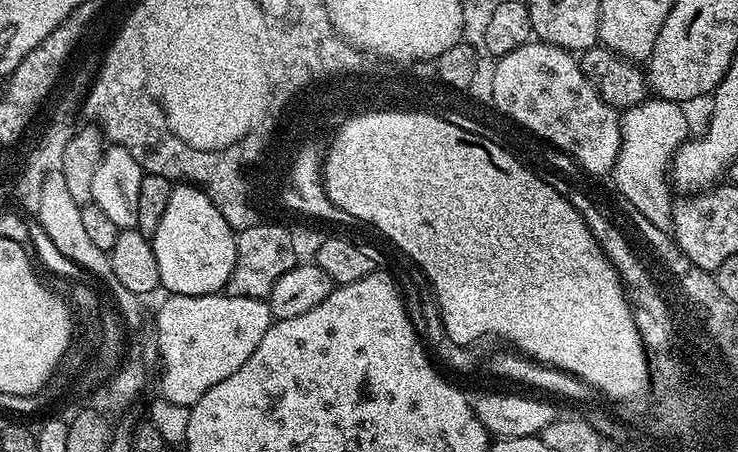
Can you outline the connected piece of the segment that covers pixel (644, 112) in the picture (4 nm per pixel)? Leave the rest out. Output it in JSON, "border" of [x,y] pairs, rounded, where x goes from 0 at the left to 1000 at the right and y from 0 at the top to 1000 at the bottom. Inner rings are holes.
{"border":[[[878,217],[841,254],[841,321],[835,343],[829,396],[839,425],[856,451],[855,462],[873,476],[877,493],[897,518],[911,513],[911,407],[905,383],[916,332],[934,303],[932,261],[923,228]]]}

